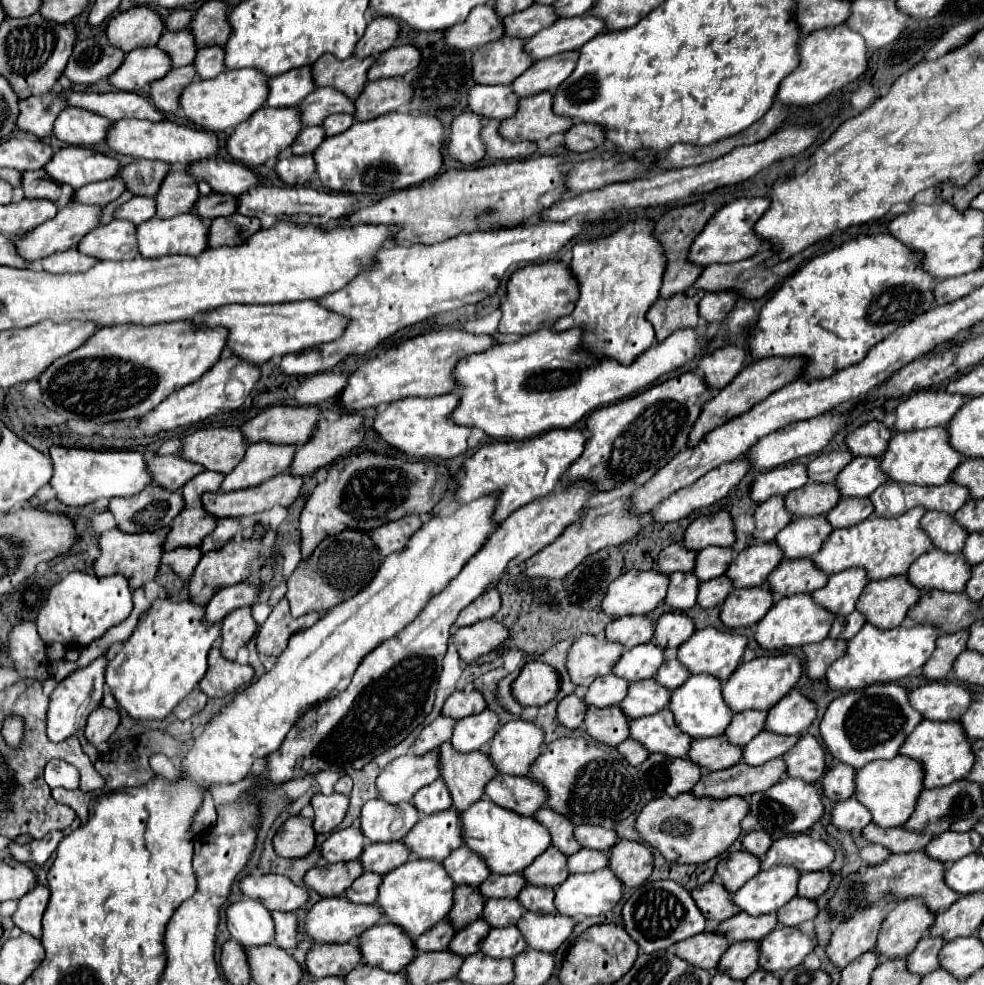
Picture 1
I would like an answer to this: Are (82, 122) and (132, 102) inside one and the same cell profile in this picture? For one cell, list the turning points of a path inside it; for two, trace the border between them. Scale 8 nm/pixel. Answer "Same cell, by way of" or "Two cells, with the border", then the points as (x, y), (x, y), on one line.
Two cells, with the border (69, 107), (81, 108), (86, 110), (86, 112), (93, 112), (99, 114), (100, 116), (106, 117), (108, 120), (113, 120), (116, 122)

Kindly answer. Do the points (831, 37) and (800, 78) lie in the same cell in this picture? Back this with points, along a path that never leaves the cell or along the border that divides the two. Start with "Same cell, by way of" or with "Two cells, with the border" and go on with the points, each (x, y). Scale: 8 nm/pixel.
Same cell, by way of (821, 57)

